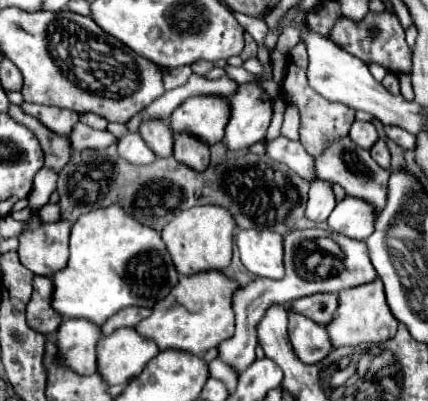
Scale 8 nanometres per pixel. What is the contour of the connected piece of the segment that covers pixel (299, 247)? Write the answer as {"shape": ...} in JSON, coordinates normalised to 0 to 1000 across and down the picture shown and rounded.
{"shape":[[[750,569],[685,574],[666,589],[666,688],[661,698],[596,693],[549,733],[549,833],[512,858],[512,893],[540,908],[554,928],[568,928],[596,898],[600,808],[638,758],[685,753],[741,728],[797,728],[829,718],[881,693],[881,678],[862,648],[857,613],[843,599],[820,599],[801,584],[764,579]]]}

